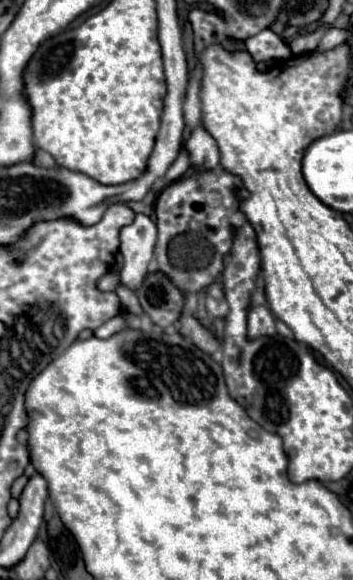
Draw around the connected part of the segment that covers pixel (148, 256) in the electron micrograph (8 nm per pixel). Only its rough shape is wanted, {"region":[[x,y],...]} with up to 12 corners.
{"region":[[137,215],[121,229],[121,283],[135,291],[153,263],[157,227]]}

